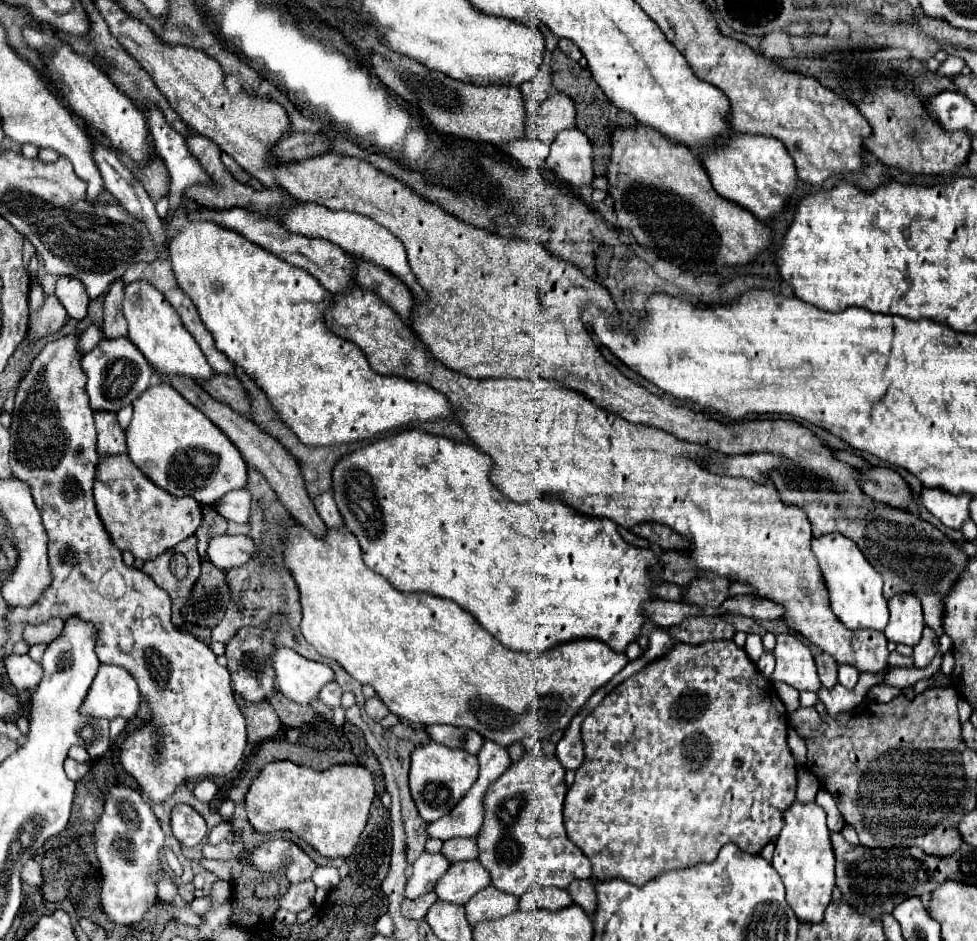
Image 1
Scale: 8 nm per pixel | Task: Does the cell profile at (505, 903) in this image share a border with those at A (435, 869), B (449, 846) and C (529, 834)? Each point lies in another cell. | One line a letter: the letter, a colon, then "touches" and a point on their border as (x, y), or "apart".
A: apart
B: apart
C: touches (505, 891)

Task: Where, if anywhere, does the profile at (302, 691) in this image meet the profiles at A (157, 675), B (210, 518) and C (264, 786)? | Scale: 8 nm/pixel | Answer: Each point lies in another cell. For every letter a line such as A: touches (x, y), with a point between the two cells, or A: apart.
A: apart
B: apart
C: apart

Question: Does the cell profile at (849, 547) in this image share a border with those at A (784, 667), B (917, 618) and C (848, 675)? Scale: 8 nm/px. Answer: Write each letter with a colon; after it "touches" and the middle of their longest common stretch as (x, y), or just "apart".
A: apart
B: touches (888, 614)
C: apart

